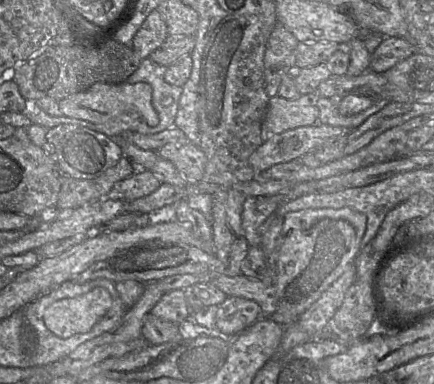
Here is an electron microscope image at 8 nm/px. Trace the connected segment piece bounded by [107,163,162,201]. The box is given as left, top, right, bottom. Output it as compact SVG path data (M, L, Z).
M133 163L133 174L113 186L107 197L117 197L132 201L153 193L161 184L160 180L151 171Z

